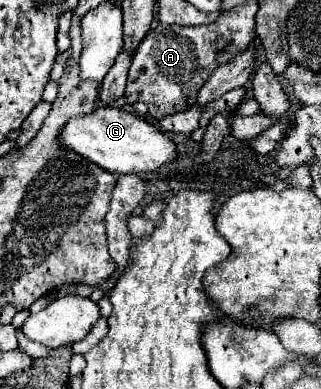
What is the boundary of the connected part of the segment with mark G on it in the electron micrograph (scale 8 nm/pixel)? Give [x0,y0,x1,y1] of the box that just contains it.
[61,108,177,174]

